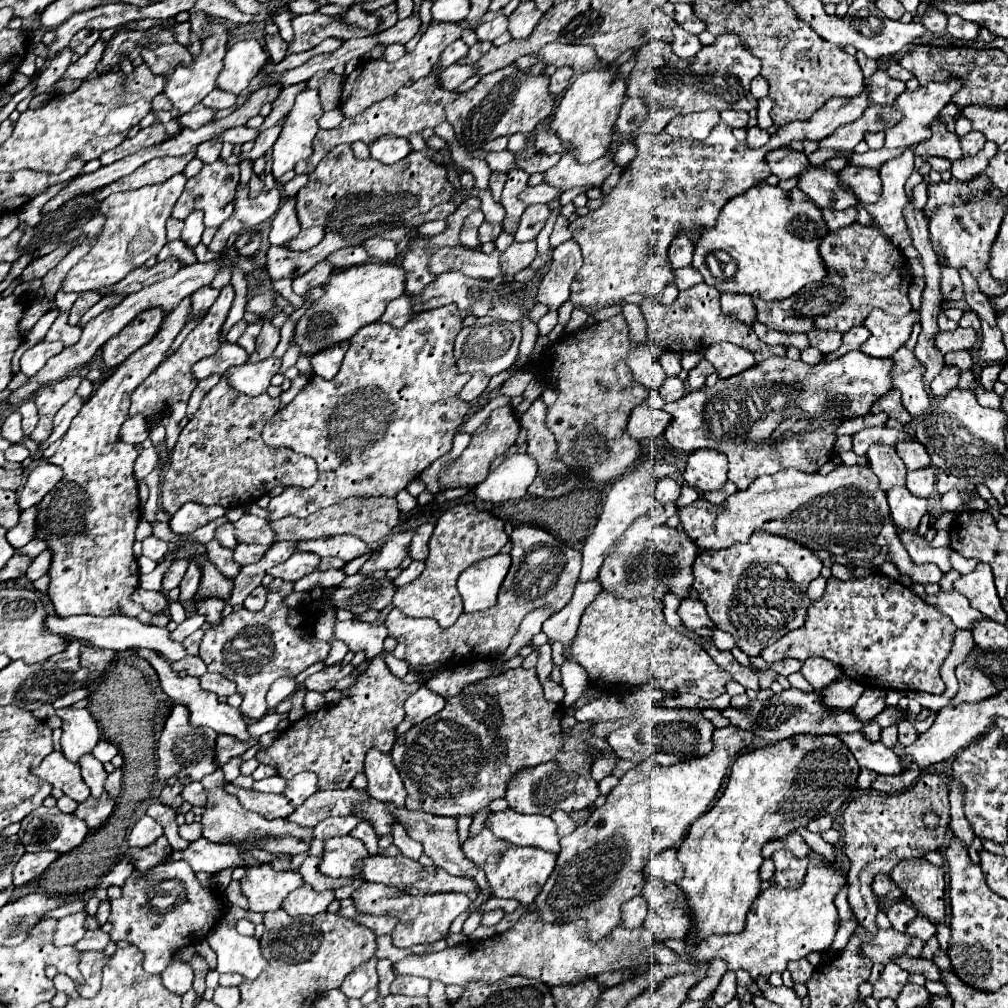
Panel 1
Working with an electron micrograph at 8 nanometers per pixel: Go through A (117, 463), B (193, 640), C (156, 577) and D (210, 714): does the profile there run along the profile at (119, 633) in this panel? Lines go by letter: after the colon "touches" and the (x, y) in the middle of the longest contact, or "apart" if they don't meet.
A: touches (83, 614)
B: touches (184, 647)
C: apart
D: touches (155, 652)

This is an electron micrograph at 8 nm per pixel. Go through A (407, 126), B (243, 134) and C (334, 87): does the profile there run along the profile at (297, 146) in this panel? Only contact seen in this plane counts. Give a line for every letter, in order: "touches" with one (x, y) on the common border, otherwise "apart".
A: touches (312, 150)
B: apart
C: touches (318, 97)

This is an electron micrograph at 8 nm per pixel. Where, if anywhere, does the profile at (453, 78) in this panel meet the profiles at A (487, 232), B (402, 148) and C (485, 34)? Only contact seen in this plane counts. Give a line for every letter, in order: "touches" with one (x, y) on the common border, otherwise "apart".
A: apart
B: apart
C: apart

